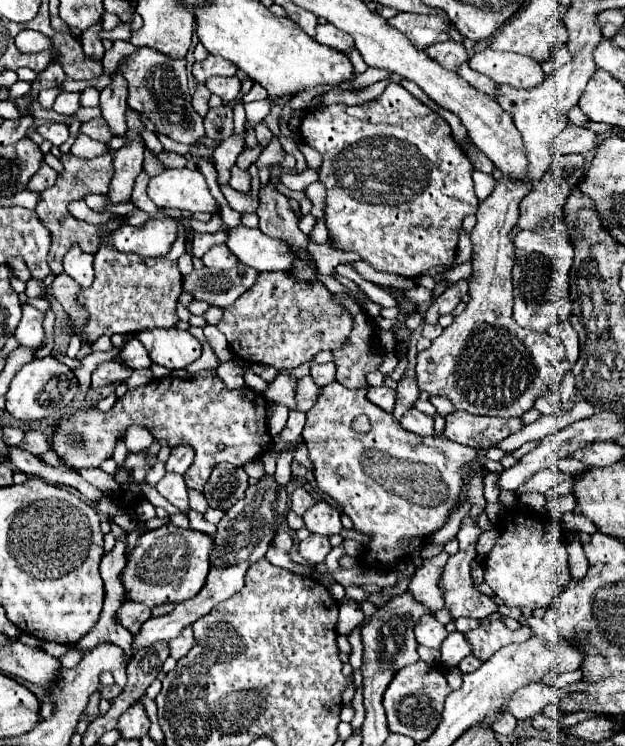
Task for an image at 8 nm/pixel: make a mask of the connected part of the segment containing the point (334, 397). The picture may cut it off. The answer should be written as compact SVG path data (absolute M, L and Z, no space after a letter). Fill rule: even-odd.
M330 383L322 387L322 393L316 405L308 411L308 421L304 425L304 443L308 445L310 459L314 463L314 477L318 489L330 495L342 511L352 519L354 531L368 535L366 549L360 561L370 569L394 569L404 561L402 545L418 539L426 541L430 535L440 531L448 517L458 509L460 493L464 487L464 479L470 471L474 471L478 463L478 451L468 445L452 443L444 437L420 437L402 429L402 425L394 419L394 415L382 411L374 403L366 399L368 387L362 389L346 389L340 383ZM358 415L368 415L372 423L372 431L366 435L354 433L352 421Z

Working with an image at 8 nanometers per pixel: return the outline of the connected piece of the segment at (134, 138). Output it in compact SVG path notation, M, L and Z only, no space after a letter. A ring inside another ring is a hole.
M128 109L126 121L128 121L126 137L130 139L130 143L114 153L114 177L106 193L106 199L114 205L130 201L134 179L142 173L142 161L144 161L144 141L138 135L138 129L144 127L140 115Z

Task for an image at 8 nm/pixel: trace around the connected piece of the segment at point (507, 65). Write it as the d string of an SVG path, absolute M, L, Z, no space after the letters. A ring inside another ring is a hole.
M486 49L472 55L468 65L470 69L490 77L494 83L512 85L518 89L532 89L544 81L540 63L530 57L522 57L520 53Z

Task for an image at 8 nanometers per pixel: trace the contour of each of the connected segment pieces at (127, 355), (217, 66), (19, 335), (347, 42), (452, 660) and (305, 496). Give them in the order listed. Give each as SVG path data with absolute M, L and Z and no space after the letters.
M136 337L126 343L126 347L120 353L120 359L126 361L126 365L130 365L132 369L152 367L152 359L148 357L148 351L144 349L144 345Z
M208 55L204 61L196 61L192 65L192 75L198 83L204 83L214 75L230 77L230 75L236 75L236 71L238 71L236 65L230 65L230 61L222 57L214 57L214 55Z
M29 304L22 306L22 318L14 337L20 341L20 345L40 345L44 339L43 328L44 313Z
M330 23L318 25L316 31L318 31L318 33L316 33L314 39L316 39L318 43L322 43L322 45L330 45L330 47L334 47L334 49L338 49L338 51L348 51L348 49L354 47L354 39L352 39L348 33L340 31L338 27L330 25Z
M454 631L444 639L442 643L442 663L444 665L458 665L468 655L470 655L470 645L466 645L466 639L462 637L462 633Z
M298 487L298 489L292 493L292 505L290 505L290 509L296 511L298 515L304 515L304 511L310 509L312 505L316 505L316 499L314 499L312 493L306 491L304 487Z

